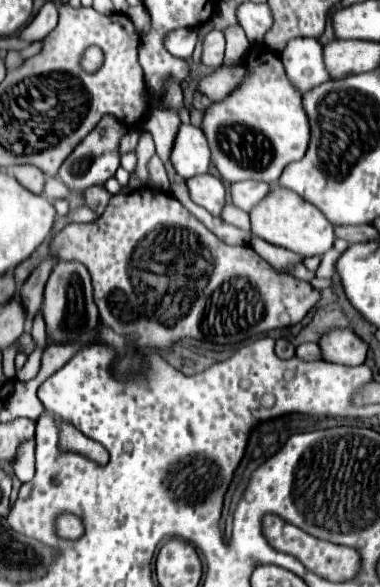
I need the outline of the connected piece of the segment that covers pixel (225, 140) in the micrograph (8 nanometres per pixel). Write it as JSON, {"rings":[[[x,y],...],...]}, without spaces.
{"rings":[[[258,47],[258,51],[250,49],[244,65],[250,67],[254,75],[250,75],[250,79],[246,79],[246,83],[242,83],[242,87],[238,87],[238,91],[230,95],[230,99],[212,103],[208,107],[202,121],[202,131],[210,143],[212,163],[218,167],[220,175],[226,181],[236,183],[244,179],[254,179],[254,181],[266,181],[270,185],[276,185],[284,167],[306,155],[306,149],[310,143],[308,115],[302,105],[302,95],[294,91],[294,87],[290,87],[286,79],[280,55],[270,55],[270,51],[266,51],[264,47]]]}

